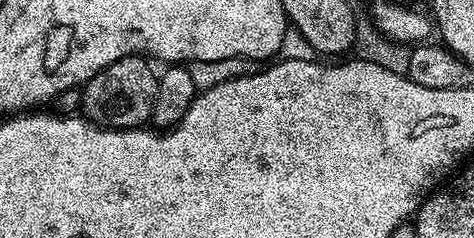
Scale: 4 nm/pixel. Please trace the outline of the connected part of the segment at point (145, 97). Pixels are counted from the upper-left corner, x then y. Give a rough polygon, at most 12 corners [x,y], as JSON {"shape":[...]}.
{"shape":[[127,56],[82,88],[83,115],[101,128],[152,119],[158,79]]}

